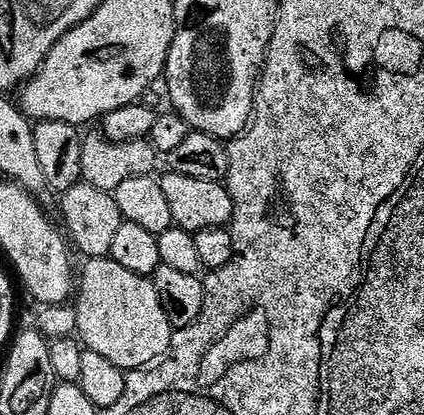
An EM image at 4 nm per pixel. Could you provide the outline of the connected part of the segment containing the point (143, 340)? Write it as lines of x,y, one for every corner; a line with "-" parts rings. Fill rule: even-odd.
92,258
85,263
82,270
82,283
77,283
76,309
78,311
78,329
85,349
100,352
100,356
112,360
120,369
127,372
149,368
166,357
170,351
172,327
168,324
168,316
164,316
164,308
160,308
160,296
156,296
156,288
150,278
136,276
136,272
128,272
128,268
120,268
109,258

